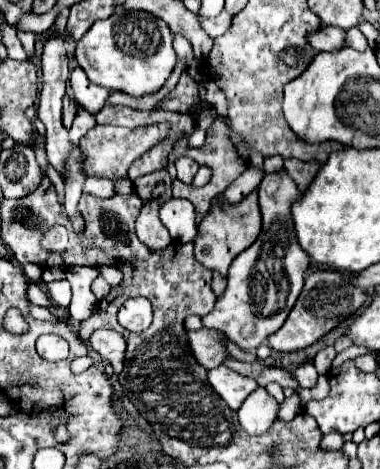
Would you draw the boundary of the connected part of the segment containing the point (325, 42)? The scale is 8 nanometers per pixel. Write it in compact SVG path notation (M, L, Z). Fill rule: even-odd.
M321 26L323 30L317 30L309 36L309 44L317 52L335 52L345 46L345 32L335 26Z

